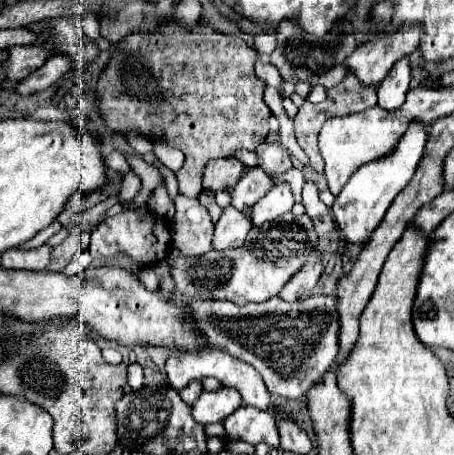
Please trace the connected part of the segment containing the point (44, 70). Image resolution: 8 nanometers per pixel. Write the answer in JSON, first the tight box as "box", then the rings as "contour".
{"box":[15,55,71,95],"contour":[[[55,55],[49,57],[37,71],[33,71],[31,75],[27,75],[23,81],[19,81],[15,85],[15,93],[19,95],[31,95],[37,91],[43,91],[47,87],[51,87],[61,75],[65,75],[71,67],[69,67],[69,57],[67,55]]]}

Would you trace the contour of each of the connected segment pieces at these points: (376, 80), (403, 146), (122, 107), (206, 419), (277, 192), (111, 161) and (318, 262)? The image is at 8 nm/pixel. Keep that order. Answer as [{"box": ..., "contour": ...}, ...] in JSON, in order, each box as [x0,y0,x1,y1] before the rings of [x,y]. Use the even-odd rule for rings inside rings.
[{"box":[345,27,421,87],"contour":[[[411,27],[411,33],[395,33],[371,37],[359,45],[347,59],[345,67],[353,73],[361,85],[379,87],[389,69],[403,57],[411,55],[419,47],[421,27]]]},{"box":[333,123,427,245],"contour":[[[413,123],[413,127],[409,127],[407,135],[401,137],[399,145],[395,147],[395,151],[391,155],[359,167],[351,175],[349,183],[343,187],[341,195],[333,203],[333,217],[335,217],[337,229],[341,233],[341,239],[347,245],[353,245],[353,243],[363,245],[371,239],[373,231],[379,227],[379,223],[385,217],[393,199],[411,181],[411,177],[417,169],[417,163],[423,155],[425,143],[427,143],[427,127],[423,123]]]},{"box":[97,21,269,197],"contour":[[[165,21],[159,25],[157,35],[141,35],[137,45],[131,45],[129,39],[119,41],[117,53],[97,83],[97,111],[115,133],[137,127],[153,141],[155,135],[163,131],[167,143],[187,155],[183,171],[177,173],[179,191],[197,197],[201,191],[203,169],[209,159],[231,157],[233,151],[241,147],[255,151],[269,133],[269,107],[263,101],[265,83],[261,83],[253,73],[255,59],[257,51],[247,47],[239,37],[219,35],[203,23],[197,23],[195,29],[183,29],[177,21]]]},{"box":[191,387,241,425],"contour":[[[223,387],[215,393],[203,391],[191,409],[193,419],[201,425],[207,425],[225,419],[225,415],[231,415],[237,407],[241,407],[241,395],[229,387]]]},{"box":[251,183,293,227],"contour":[[[281,183],[281,185],[275,185],[271,187],[271,191],[267,191],[265,197],[261,197],[253,209],[251,209],[251,223],[257,227],[257,225],[263,225],[267,221],[275,221],[279,219],[281,215],[289,213],[291,207],[293,207],[293,195],[291,195],[291,189],[287,183]]]},{"box":[104,151,131,174],"contour":[[[112,151],[104,156],[105,163],[110,169],[121,172],[122,174],[128,173],[131,169],[126,158],[118,151]]]},{"box":[279,245,323,301],"contour":[[[317,245],[313,247],[313,251],[307,257],[307,263],[299,269],[299,273],[295,273],[279,291],[279,297],[285,301],[297,301],[305,291],[313,289],[315,283],[319,281],[323,273],[323,255],[317,249]]]}]

